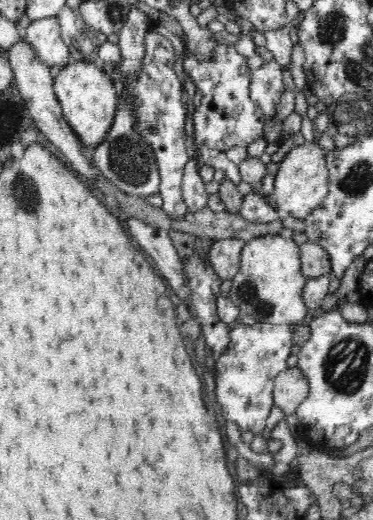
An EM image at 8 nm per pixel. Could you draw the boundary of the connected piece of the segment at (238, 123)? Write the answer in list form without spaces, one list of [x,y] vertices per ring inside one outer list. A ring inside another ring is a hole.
[[[186,35],[180,38],[185,43],[183,71],[195,82],[198,96],[192,115],[195,143],[225,152],[232,147],[247,147],[257,141],[264,130],[265,115],[250,98],[252,71],[247,68],[247,58],[237,52],[234,44],[218,42],[211,59],[199,61],[188,51]]]

